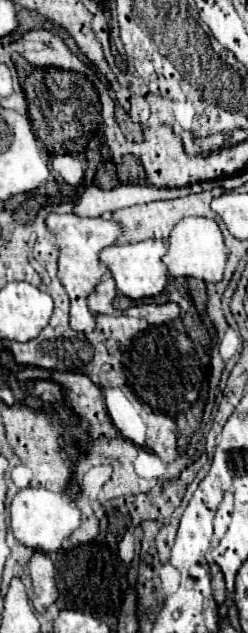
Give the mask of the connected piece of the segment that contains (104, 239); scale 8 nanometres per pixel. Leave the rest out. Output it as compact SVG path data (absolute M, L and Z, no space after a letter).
M49 213L45 223L51 229L51 233L55 235L55 245L59 249L57 277L63 283L63 287L69 295L69 301L71 301L69 323L75 331L89 333L89 331L95 329L95 317L87 309L87 295L97 285L99 277L103 277L107 273L107 267L99 261L99 251L117 241L119 225L115 225L115 221L105 219L105 217L79 217L79 215L73 215L73 213L69 213L69 215Z

